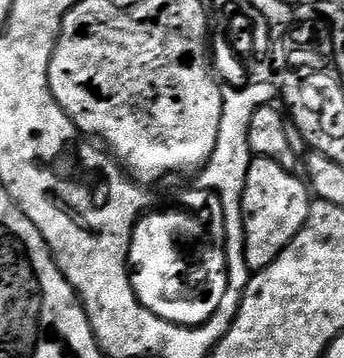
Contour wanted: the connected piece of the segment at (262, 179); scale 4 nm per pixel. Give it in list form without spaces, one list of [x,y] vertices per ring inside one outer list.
[[[254,157],[253,161],[249,163],[247,184],[243,188],[241,207],[243,208],[245,255],[247,256],[247,268],[250,272],[267,268],[267,264],[274,262],[279,256],[279,252],[283,252],[283,248],[287,248],[287,244],[291,244],[291,240],[295,240],[295,236],[301,231],[307,220],[311,205],[311,191],[302,179],[300,182],[296,178],[297,176],[294,171],[279,168],[279,164],[275,164],[275,160]]]

